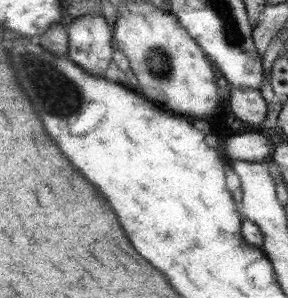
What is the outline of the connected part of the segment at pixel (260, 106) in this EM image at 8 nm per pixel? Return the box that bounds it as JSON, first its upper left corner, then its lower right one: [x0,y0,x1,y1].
[229,87,267,126]

